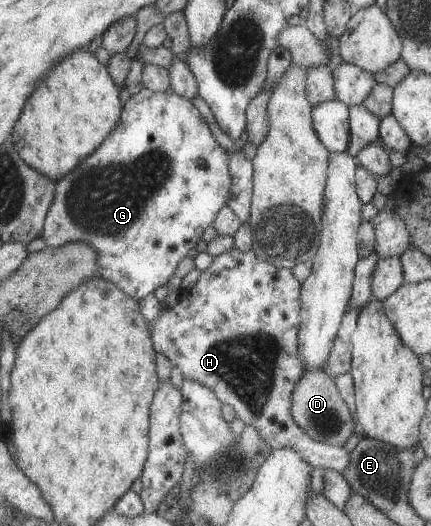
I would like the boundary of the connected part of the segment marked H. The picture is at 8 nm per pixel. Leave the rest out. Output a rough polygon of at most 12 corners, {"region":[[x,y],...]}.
{"region":[[234,247],[151,322],[155,352],[271,450],[293,421],[301,282]]}

